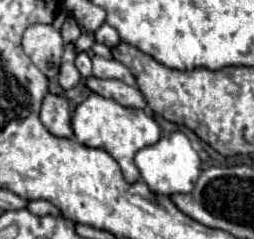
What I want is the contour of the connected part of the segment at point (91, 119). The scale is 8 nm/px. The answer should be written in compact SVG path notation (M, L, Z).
M92 93L76 107L74 117L72 117L72 129L74 129L74 137L78 143L82 143L86 147L100 147L100 149L108 151L120 165L122 175L128 183L134 183L140 177L140 171L134 165L134 155L140 149L154 145L162 135L160 125L144 109L122 107L114 99L106 99L98 93Z

